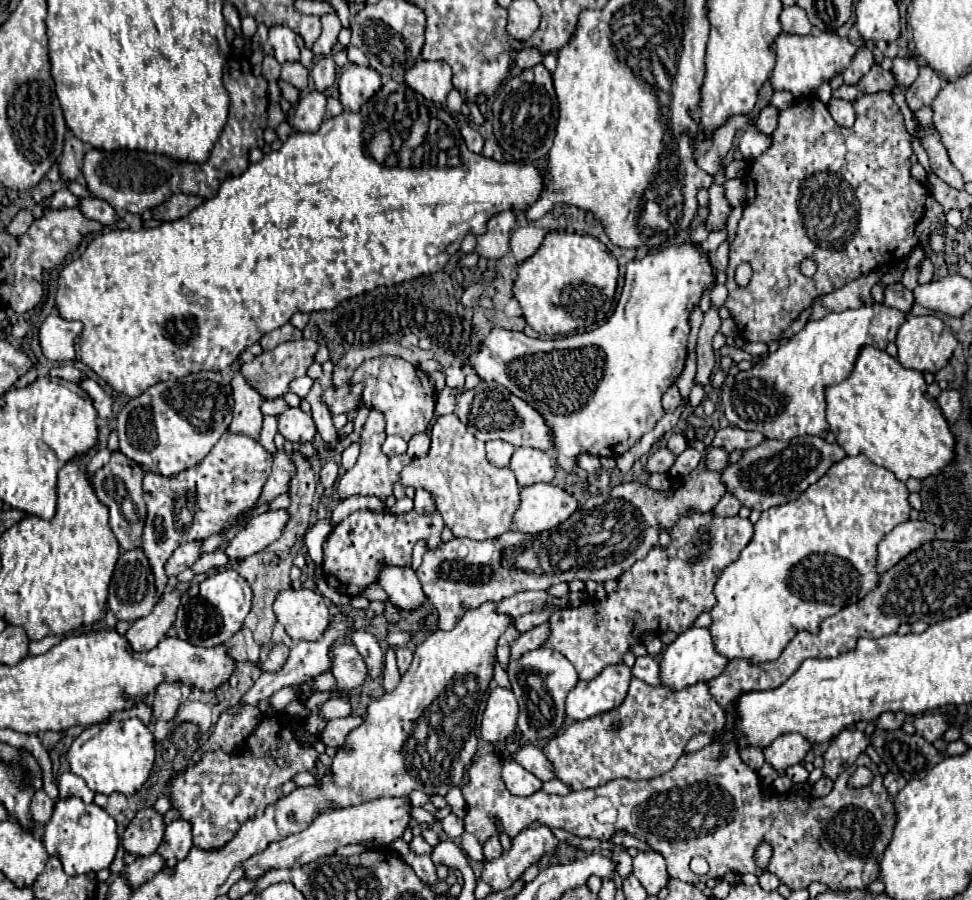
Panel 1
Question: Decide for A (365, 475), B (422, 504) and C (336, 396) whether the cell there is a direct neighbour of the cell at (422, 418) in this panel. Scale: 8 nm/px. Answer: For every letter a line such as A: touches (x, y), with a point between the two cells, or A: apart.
A: touches (376, 411)
B: apart
C: touches (361, 390)

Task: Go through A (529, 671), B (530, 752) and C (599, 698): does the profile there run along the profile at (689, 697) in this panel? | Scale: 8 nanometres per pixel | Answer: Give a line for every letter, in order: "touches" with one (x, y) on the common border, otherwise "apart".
A: touches (552, 735)
B: touches (549, 761)
C: touches (611, 709)

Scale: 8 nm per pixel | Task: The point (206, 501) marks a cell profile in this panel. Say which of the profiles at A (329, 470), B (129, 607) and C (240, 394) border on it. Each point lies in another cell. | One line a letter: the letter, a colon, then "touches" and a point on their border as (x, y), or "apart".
A: apart
B: touches (151, 570)
C: touches (243, 434)

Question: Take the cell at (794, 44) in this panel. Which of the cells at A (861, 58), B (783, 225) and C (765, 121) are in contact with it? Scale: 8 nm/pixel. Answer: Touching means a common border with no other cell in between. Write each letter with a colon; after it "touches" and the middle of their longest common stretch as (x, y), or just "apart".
A: touches (850, 60)
B: touches (805, 97)
C: apart

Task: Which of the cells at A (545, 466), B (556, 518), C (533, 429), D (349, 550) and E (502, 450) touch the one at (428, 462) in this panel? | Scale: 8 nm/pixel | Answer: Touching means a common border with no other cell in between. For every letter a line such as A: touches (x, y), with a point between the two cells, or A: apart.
A: touches (515, 477)
B: touches (516, 508)
C: touches (467, 428)
D: touches (441, 516)
E: touches (489, 461)

